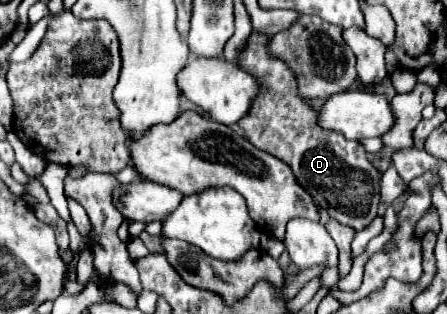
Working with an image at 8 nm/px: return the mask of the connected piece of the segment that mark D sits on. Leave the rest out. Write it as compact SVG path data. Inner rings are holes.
M253 33L247 41L247 49L241 55L241 67L245 65L247 73L257 79L259 95L253 99L249 113L237 125L255 147L287 163L297 177L297 183L307 189L317 205L327 209L333 219L357 231L365 229L377 215L377 169L369 165L367 153L357 141L347 141L339 133L327 133L317 125L315 111L307 107L301 97L297 97L293 73L285 67L283 61L277 61L267 53L265 43L267 37Z

